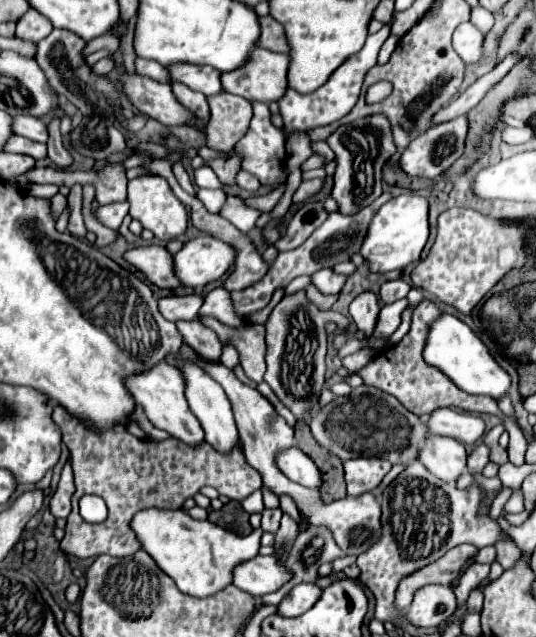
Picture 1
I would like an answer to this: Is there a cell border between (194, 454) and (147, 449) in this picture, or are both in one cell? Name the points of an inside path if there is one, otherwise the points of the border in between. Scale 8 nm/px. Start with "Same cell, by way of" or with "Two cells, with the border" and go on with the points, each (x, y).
Same cell, by way of (171, 451)

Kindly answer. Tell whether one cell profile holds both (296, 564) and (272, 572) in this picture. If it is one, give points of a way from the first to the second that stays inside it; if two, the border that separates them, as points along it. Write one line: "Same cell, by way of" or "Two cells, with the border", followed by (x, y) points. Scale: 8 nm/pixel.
Two cells, with the border (262, 597), (268, 593), (278, 591), (286, 581), (290, 580), (291, 574), (287, 572), (286, 568), (283, 568), (282, 563)

